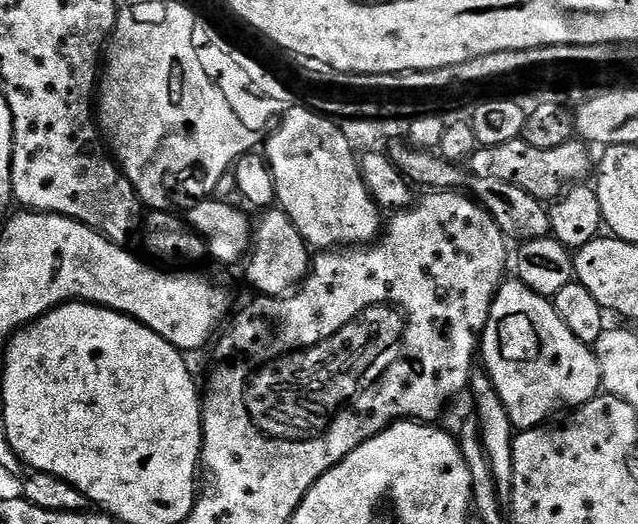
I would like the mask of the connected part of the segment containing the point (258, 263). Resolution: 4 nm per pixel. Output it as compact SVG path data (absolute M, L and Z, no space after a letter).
M280 208L266 209L261 215L253 228L253 244L244 263L245 274L258 295L281 296L304 282L305 275L309 273L311 248L303 236L299 236L299 228L291 224Z

